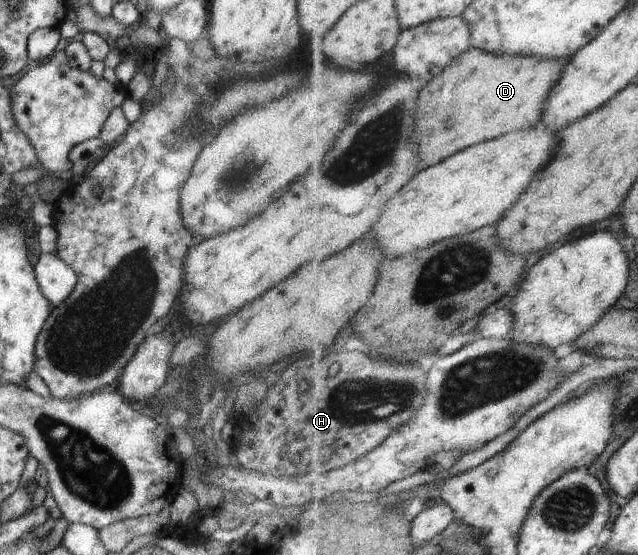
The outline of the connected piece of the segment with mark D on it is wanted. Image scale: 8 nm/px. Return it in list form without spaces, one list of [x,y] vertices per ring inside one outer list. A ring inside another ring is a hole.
[[[469,49],[461,54],[440,76],[433,77],[424,86],[417,100],[418,170],[508,132],[536,126],[545,111],[545,100],[568,62],[570,60],[501,57],[480,49]],[[436,86],[440,86],[440,92]]]

